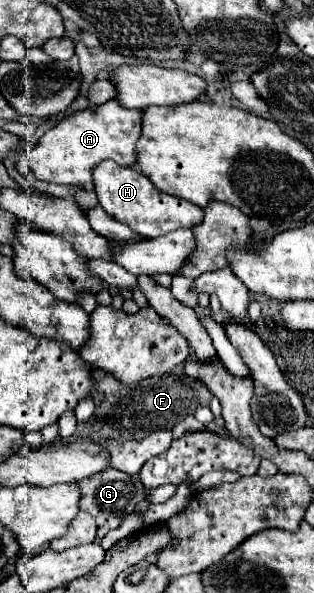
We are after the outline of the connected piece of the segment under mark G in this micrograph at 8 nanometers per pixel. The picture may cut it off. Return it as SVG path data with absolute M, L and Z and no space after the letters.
M106 468L92 478L80 480L78 486L82 490L80 510L92 514L100 522L108 518L128 516L140 502L148 498L146 488L140 480L116 468Z

